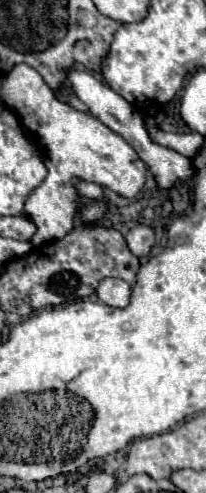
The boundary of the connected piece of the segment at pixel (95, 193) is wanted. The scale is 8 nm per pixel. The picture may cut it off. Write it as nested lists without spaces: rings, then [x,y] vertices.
[[[79,182],[77,190],[79,190],[81,196],[91,198],[91,200],[101,200],[103,198],[103,188],[97,186],[97,184],[91,184],[91,182]]]

